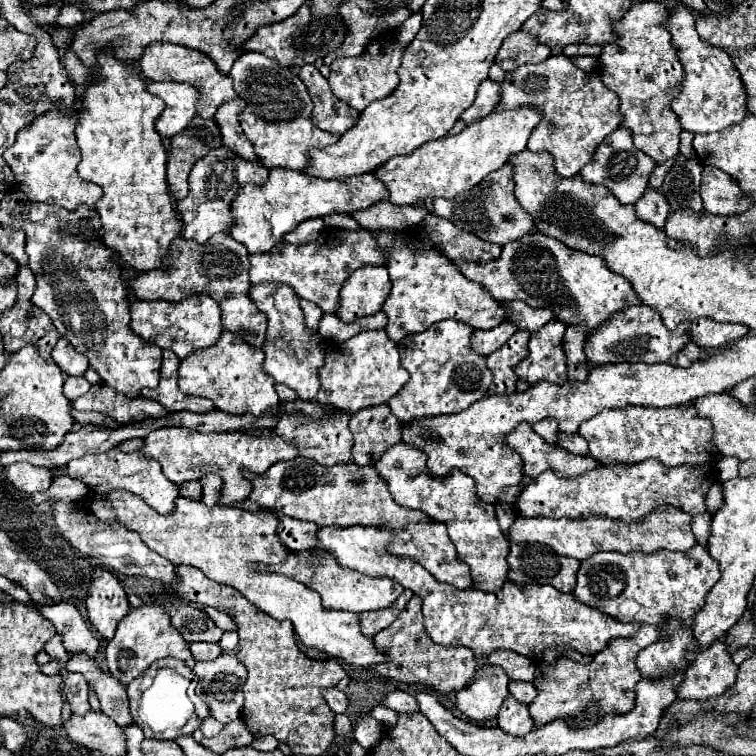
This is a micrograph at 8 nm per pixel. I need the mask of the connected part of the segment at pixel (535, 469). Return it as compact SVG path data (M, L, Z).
M522 423L506 437L506 443L522 457L524 461L524 475L536 477L544 471L556 471L560 477L578 477L598 467L598 461L590 455L570 455L568 451L560 449L558 445L548 445L540 435L532 431L528 423Z

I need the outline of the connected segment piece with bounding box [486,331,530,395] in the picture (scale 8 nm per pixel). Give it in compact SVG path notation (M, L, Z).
M516 331L500 349L488 355L488 369L494 373L492 387L488 395L510 395L516 391L516 373L514 367L528 355L530 331Z

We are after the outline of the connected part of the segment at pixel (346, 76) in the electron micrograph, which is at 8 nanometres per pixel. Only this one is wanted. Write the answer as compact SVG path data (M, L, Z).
M390 31L390 35L382 35L380 39L372 41L366 51L360 57L352 57L352 59L336 59L330 69L330 89L332 93L344 101L348 107L356 109L356 111L364 111L372 101L376 99L384 99L388 97L396 85L398 85L398 73L396 69L400 67L400 59L402 59L404 47L400 47L394 39L394 33Z

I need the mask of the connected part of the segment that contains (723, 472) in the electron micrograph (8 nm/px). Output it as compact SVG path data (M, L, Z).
M722 457L718 461L718 471L720 471L720 483L738 477L738 465L740 461L736 457Z

